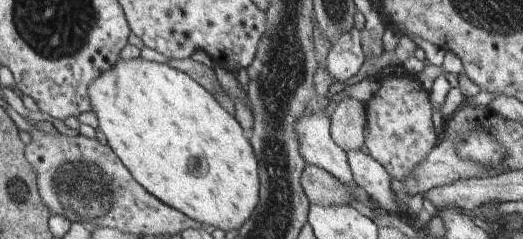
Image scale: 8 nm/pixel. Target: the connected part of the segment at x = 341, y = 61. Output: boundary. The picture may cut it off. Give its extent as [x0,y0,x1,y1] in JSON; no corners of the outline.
[325,27,365,83]

